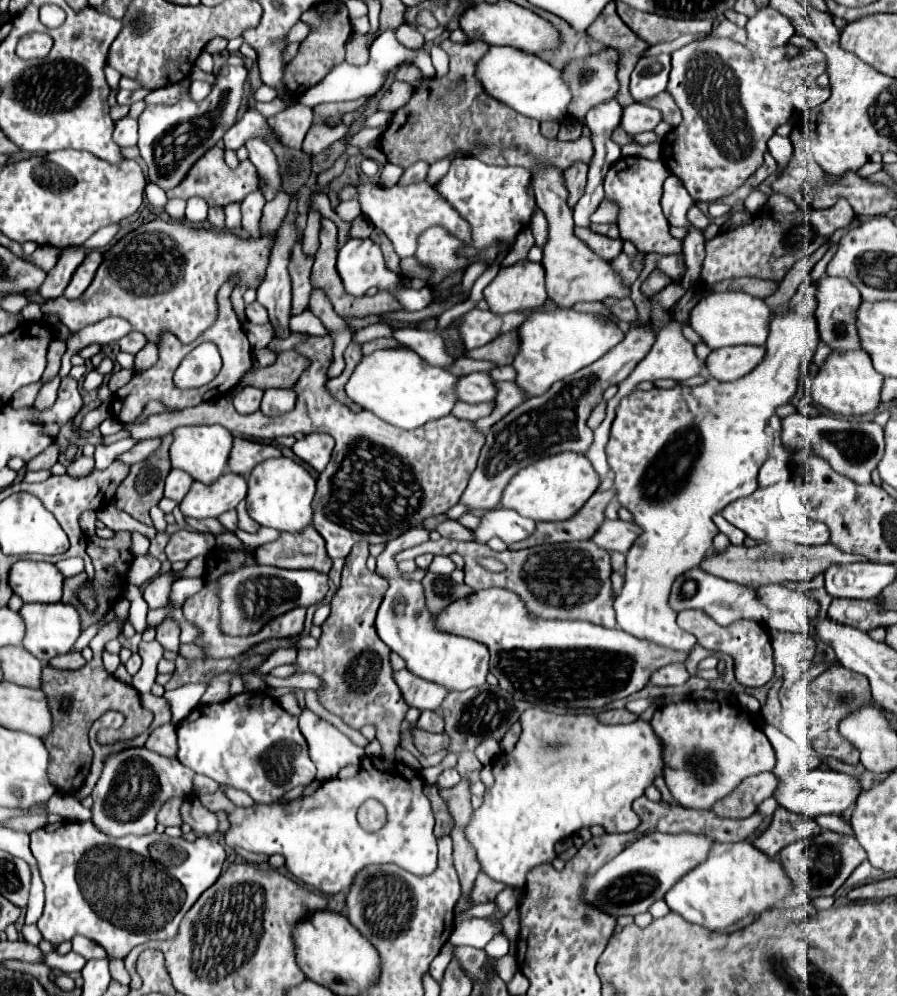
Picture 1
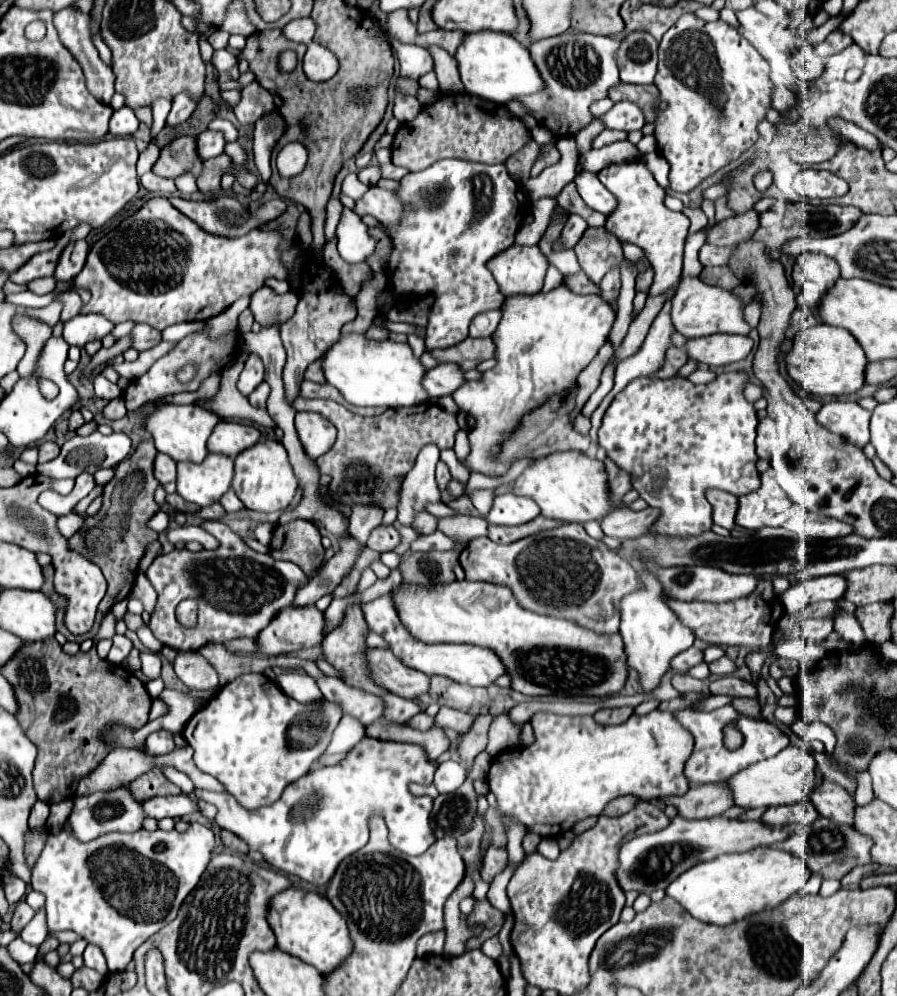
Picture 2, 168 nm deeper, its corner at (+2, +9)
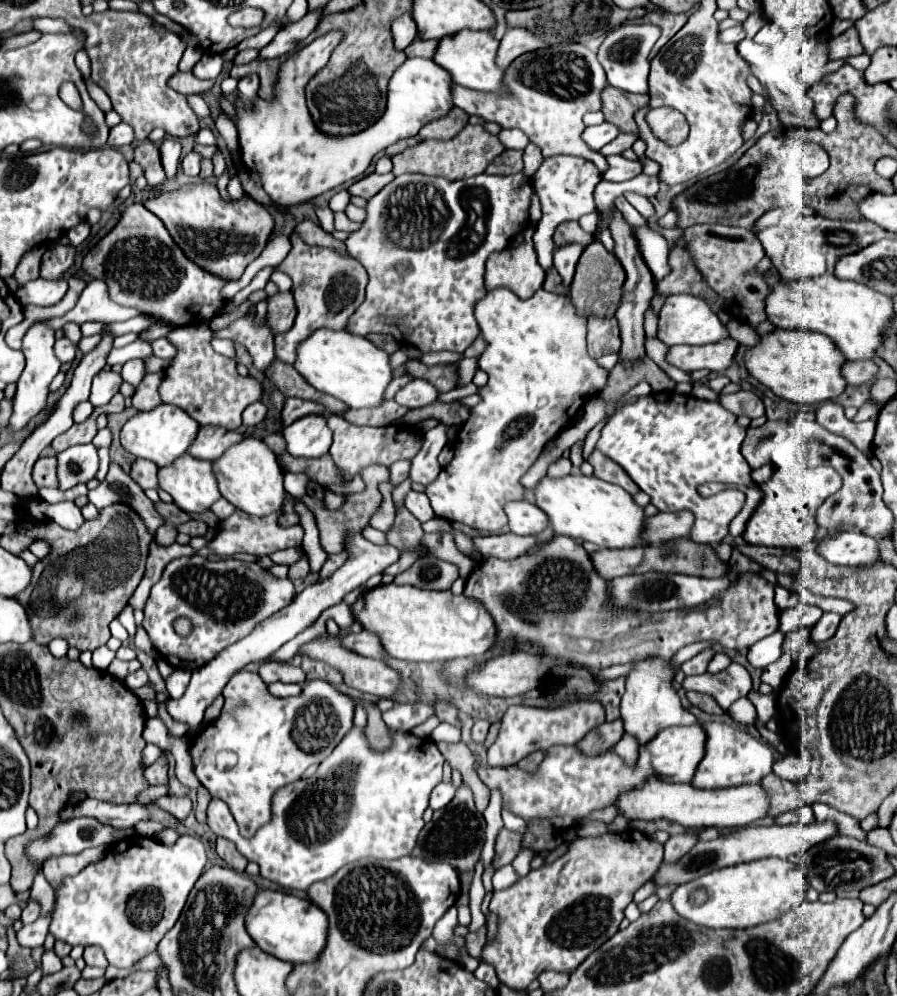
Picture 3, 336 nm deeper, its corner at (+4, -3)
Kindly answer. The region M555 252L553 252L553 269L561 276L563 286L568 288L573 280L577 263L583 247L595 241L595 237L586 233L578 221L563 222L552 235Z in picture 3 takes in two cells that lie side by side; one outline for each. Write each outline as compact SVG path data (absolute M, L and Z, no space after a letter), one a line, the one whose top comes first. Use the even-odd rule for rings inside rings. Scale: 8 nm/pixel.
M578 221L563 222L558 225L554 235L552 235L555 249L563 246L580 244L583 247L595 241L595 237L586 233L586 231L578 225Z
M580 244L563 246L553 252L553 269L561 276L563 286L568 288L573 280L577 263L582 255Z

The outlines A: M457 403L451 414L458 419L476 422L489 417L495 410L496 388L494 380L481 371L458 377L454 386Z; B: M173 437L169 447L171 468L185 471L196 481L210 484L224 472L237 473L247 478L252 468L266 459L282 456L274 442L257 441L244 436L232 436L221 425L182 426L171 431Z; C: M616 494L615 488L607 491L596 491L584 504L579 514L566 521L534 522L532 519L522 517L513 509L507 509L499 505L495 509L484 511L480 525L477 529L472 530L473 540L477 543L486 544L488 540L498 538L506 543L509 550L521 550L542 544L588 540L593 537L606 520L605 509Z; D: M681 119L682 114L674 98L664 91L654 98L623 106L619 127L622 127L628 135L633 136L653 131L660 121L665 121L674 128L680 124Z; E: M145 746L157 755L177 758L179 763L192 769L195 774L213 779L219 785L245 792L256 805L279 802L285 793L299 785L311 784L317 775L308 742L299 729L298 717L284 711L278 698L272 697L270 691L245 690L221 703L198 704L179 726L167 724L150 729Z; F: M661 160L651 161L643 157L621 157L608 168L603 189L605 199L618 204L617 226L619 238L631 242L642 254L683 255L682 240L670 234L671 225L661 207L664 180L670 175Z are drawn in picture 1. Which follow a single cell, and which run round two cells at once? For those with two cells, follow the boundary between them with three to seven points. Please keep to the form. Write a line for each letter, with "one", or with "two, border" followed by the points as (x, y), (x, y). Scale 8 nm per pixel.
A: two, border (457, 401), (475, 403), (485, 400), (494, 402)
B: two, border (233, 436), (225, 465), (227, 471)
C: two, border (536, 522), (535, 528), (529, 535), (516, 542), (511, 542), (507, 546)
D: two, border (641, 102), (653, 106), (661, 114), (662, 120)
E: two, border (177, 726), (175, 728), (177, 757)
F: one

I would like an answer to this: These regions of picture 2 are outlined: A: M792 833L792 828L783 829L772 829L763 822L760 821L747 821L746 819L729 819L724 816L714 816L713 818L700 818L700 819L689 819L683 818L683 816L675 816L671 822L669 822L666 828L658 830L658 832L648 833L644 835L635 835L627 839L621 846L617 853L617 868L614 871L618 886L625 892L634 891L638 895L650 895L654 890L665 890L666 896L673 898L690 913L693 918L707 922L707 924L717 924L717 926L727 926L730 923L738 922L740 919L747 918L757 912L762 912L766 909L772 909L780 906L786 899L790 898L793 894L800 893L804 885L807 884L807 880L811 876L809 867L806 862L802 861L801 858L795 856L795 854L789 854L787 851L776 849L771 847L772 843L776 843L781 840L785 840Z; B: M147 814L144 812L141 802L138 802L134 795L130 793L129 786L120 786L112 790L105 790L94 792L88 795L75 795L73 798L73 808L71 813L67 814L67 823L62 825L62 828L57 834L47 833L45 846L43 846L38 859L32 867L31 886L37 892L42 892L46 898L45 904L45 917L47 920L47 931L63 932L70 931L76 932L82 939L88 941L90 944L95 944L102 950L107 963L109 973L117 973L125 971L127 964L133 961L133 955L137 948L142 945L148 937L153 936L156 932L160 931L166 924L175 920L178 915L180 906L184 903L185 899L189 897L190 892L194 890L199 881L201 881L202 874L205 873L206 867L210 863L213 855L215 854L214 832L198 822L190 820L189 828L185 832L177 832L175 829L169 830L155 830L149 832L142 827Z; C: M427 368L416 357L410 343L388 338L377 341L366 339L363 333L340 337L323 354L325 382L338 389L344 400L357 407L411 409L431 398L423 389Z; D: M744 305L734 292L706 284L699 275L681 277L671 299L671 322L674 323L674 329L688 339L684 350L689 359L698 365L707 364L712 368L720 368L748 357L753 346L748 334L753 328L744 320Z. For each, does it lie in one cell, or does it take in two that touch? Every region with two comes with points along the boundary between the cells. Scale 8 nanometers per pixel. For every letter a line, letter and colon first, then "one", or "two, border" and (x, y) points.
A: two, border (770, 846), (755, 845), (747, 850), (721, 853), (701, 861), (680, 873), (664, 889)
B: two, border (68, 822), (70, 832), (78, 840), (82, 841), (114, 831), (132, 832), (142, 828)
C: one
D: two, border (747, 336), (718, 332), (688, 339)

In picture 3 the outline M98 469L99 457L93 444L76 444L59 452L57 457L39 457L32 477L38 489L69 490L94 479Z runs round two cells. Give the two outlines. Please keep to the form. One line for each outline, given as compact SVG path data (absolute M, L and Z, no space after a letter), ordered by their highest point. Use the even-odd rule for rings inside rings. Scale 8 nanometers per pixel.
M92 443L66 448L57 455L59 489L69 490L80 483L86 484L95 478L98 469L99 457Z
M39 457L34 464L32 477L38 489L59 488L57 457Z

